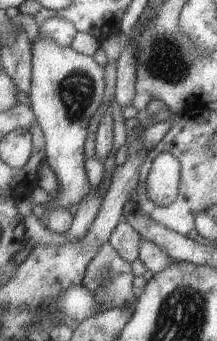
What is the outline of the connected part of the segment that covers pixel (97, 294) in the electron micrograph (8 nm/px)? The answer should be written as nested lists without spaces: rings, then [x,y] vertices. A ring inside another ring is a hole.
[[[105,242],[88,263],[81,284],[91,290],[95,302],[101,305],[97,310],[99,313],[127,308],[135,302],[139,291],[132,283],[134,277],[131,263],[126,262],[109,242]]]

